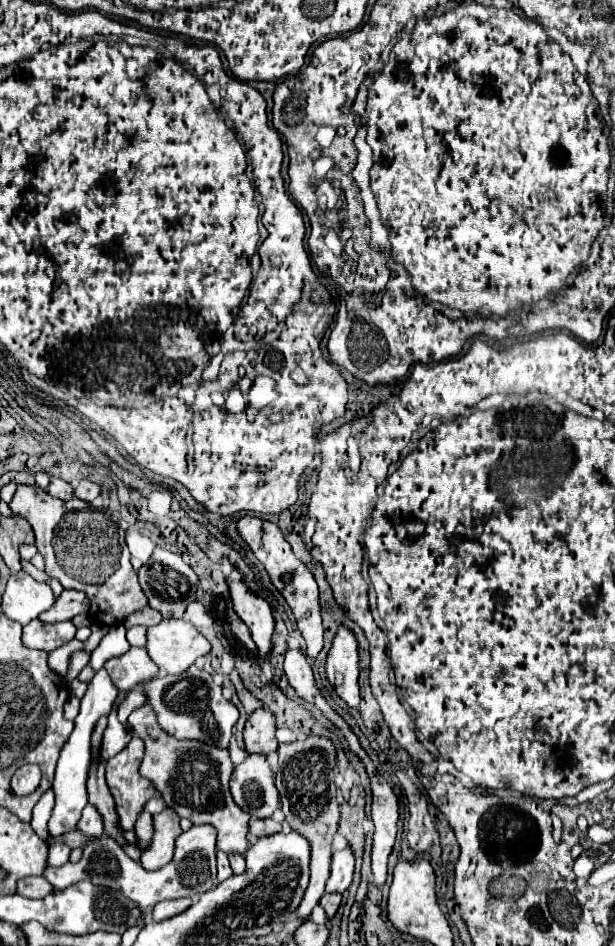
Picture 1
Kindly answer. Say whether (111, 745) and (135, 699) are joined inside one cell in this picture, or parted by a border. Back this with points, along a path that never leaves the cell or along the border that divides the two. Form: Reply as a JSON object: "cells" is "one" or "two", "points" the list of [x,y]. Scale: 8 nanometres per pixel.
{"cells":"two","points":[[126,723],[120,722],[118,720],[118,710],[121,706],[121,703],[123,703],[123,701],[127,698],[128,692]]}

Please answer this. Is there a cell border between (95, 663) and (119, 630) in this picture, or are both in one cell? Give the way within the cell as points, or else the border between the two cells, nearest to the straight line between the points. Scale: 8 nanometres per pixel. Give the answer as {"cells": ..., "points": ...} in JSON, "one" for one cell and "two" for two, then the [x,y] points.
{"cells":"one","points":[[109,647]]}

